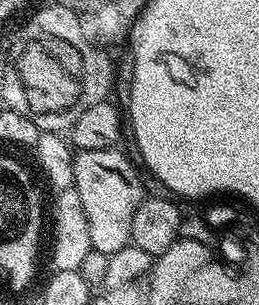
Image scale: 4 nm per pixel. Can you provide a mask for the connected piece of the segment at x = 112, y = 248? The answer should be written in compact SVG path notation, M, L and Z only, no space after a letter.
M121 149L79 150L74 154L74 184L84 204L84 216L88 220L90 248L96 252L112 255L120 248L131 245L132 216L142 203L142 178L138 170L121 154Z

